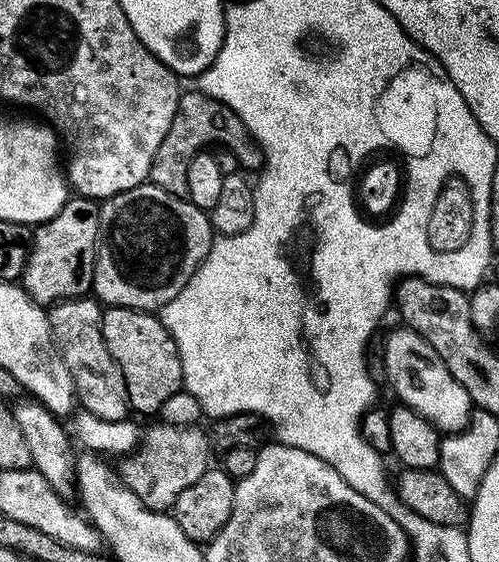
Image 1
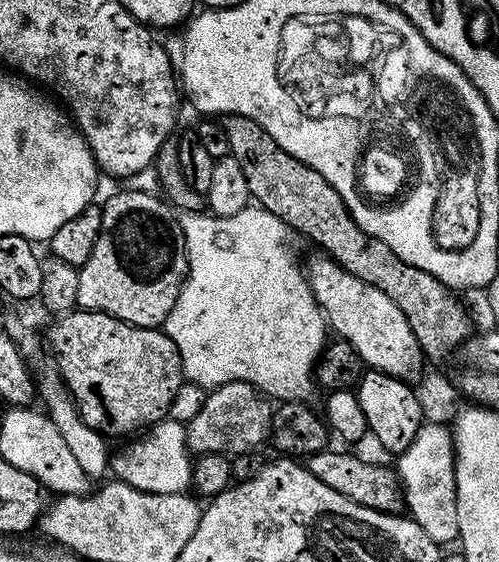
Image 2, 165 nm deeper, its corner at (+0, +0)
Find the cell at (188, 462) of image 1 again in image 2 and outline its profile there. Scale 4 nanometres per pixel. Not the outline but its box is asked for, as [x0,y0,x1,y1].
[185,380,272,454]

